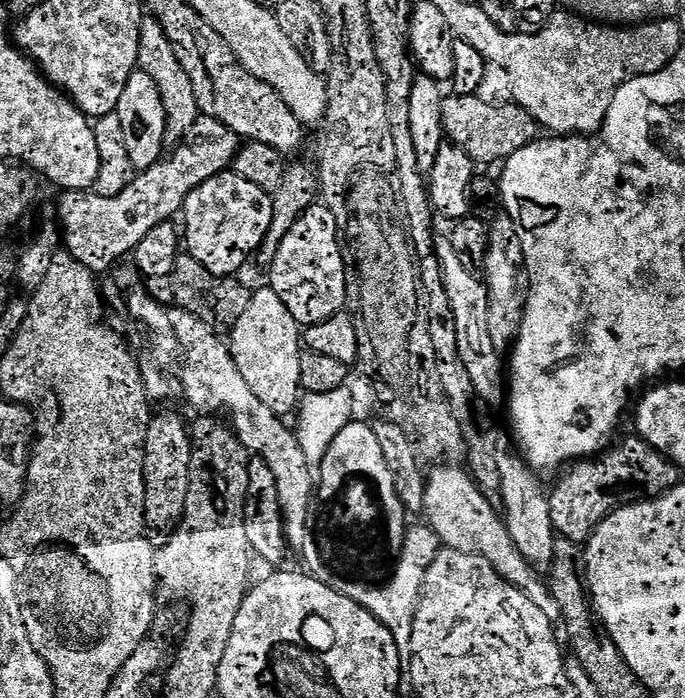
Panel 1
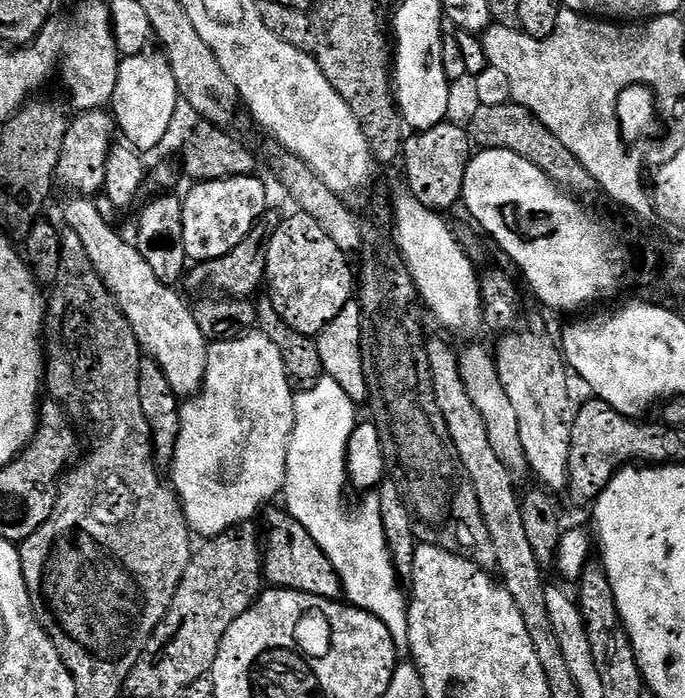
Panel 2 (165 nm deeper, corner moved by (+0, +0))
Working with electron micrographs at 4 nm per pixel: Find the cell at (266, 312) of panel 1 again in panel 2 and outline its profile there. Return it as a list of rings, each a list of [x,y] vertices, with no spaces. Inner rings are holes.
[[[257,328],[232,339],[213,341],[199,392],[180,404],[180,433],[170,465],[171,487],[180,497],[189,529],[197,537],[221,536],[228,528],[247,524],[267,500],[281,495],[287,472],[288,439],[294,426],[295,395],[277,344]]]

